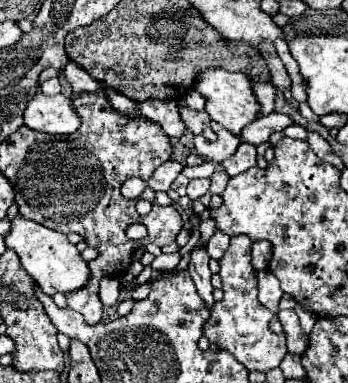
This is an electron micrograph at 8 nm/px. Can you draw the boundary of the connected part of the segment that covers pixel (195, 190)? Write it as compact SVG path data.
M191 179L187 185L187 195L191 199L199 199L209 191L209 179Z

